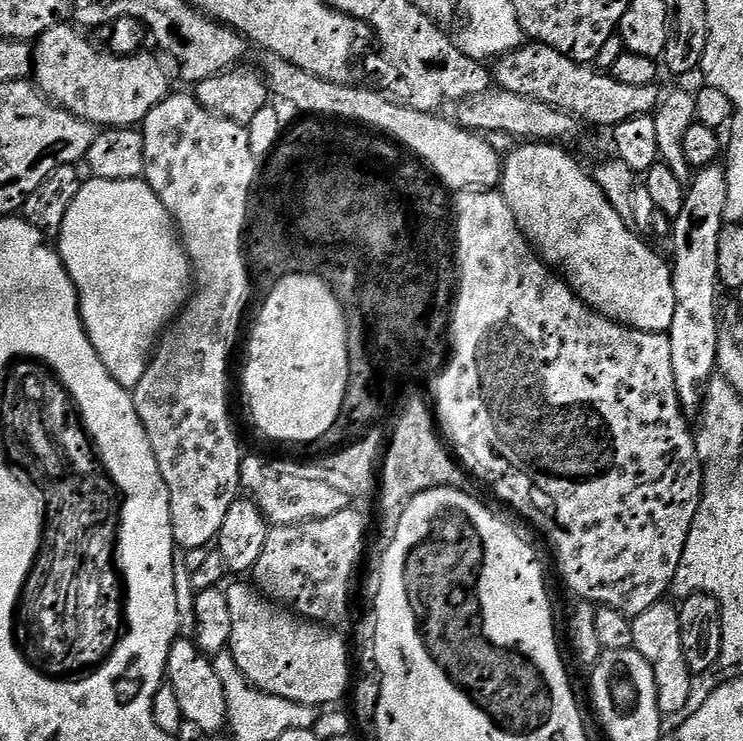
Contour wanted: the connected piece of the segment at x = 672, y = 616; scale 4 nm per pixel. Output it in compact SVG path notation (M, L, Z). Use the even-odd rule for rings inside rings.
M661 602L650 606L650 610L642 610L642 614L632 620L632 647L638 654L642 654L642 658L646 658L646 662L650 662L650 670L654 670L658 706L665 717L676 716L688 703L693 703L694 680L694 674L686 666L684 657L680 613L675 603L668 603Z

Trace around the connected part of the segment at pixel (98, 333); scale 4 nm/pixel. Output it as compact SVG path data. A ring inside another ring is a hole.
M88 178L81 183L78 198L74 198L70 210L66 210L58 251L76 287L80 317L102 366L106 366L110 378L114 378L118 386L134 390L142 374L146 374L157 337L180 315L194 284L188 254L174 227L172 215L143 179Z

